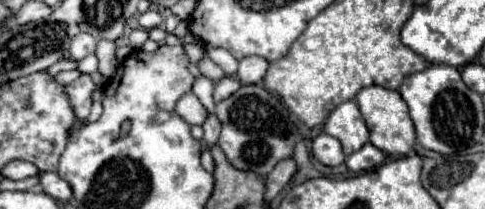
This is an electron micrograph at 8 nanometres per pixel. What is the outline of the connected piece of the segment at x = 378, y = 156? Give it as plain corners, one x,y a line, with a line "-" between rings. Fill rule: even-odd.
366,143
362,149
358,149
356,153
352,153
346,159
346,167
354,173
378,167
384,161
384,153
380,149
376,149
372,143

